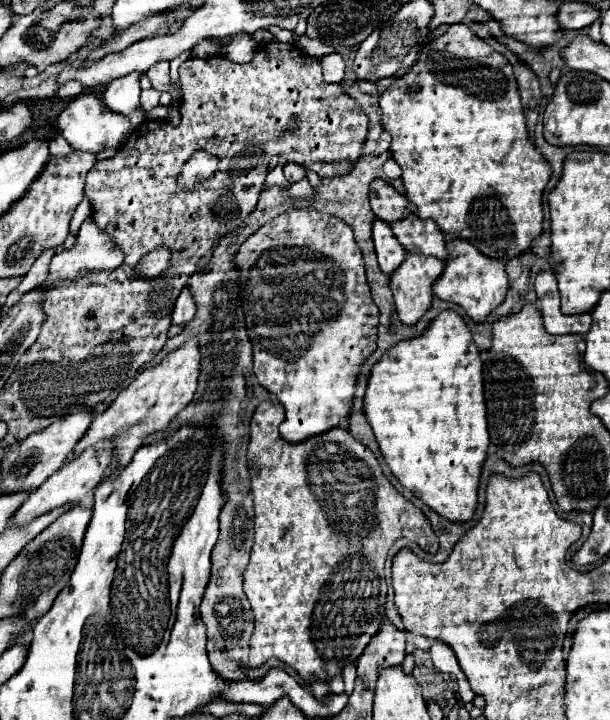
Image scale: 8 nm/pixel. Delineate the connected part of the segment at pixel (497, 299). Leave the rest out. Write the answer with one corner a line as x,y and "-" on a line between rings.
453,240
447,244
447,248
449,248
449,258
445,260
443,274
433,284
433,294
441,300
463,306
471,320
483,322
489,316
489,312
495,310
495,306
505,300
509,288
505,264
501,260
491,260
483,256
477,248
473,248
465,240

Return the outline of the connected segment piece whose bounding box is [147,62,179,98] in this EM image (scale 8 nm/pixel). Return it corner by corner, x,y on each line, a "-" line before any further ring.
157,62
151,70
147,70
147,76
155,90
167,90
175,98
179,98
179,92
169,86
169,62

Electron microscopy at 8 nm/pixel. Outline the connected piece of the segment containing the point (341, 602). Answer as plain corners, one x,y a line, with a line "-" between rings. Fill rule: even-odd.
261,402
257,406
257,410
253,412
251,440
249,440
249,448
247,448
249,478
251,478
253,508
255,508
255,544
251,548
249,564
243,570
243,590
245,590
245,596
247,596
249,604
251,604
251,610
255,614
255,632
253,632
251,644
249,644
249,652
251,652
249,654
249,666
257,668
257,666
265,664
269,658
277,658
277,660
289,664
291,668
295,668
299,672
299,676
305,678
307,682
309,682
311,676
317,676
319,680
327,680
331,676
341,674
341,668
345,664
357,662
357,658
361,656
363,648
369,644
371,636
379,630
381,618
385,614
385,596
387,596
383,564
385,564
387,552
393,546
393,542
397,538
405,536
411,542
419,544
427,552
437,552
439,542
437,542
437,536
435,536
429,520
425,518
425,514
417,506
413,506
403,494
397,492
397,488
385,478
377,458
369,452
369,448
365,448
359,440
355,440
349,430
331,428
331,430
319,434
319,436
311,436
311,440
303,440
303,444
287,444
287,440
283,440
283,436
277,430
284,419
285,412
281,404
-
311,470
319,472
319,476
313,478
313,480
311,480

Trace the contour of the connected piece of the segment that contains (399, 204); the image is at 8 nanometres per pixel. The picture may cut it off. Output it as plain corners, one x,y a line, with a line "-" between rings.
375,178
371,182
369,200
371,200
371,208
373,208
375,216
385,222
401,220
403,216
413,212
413,206
409,204
409,200
405,196
401,196
395,188
391,188
391,184
387,184
381,178

